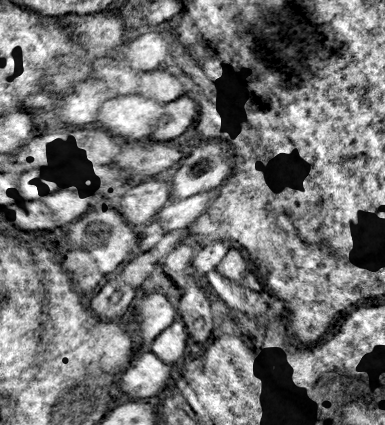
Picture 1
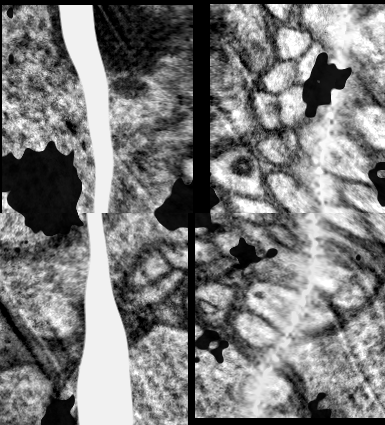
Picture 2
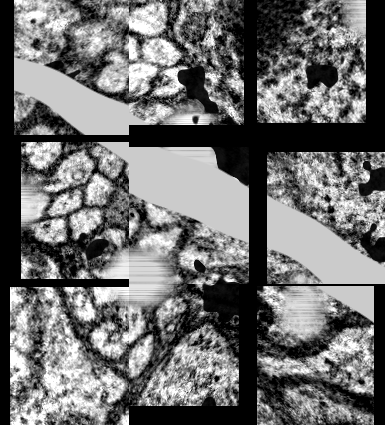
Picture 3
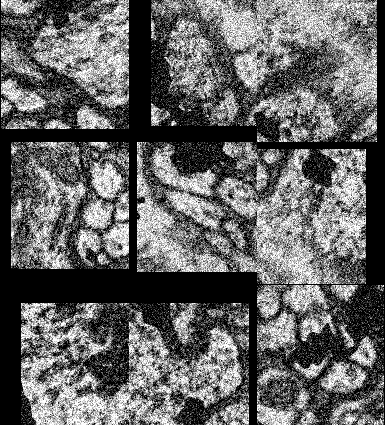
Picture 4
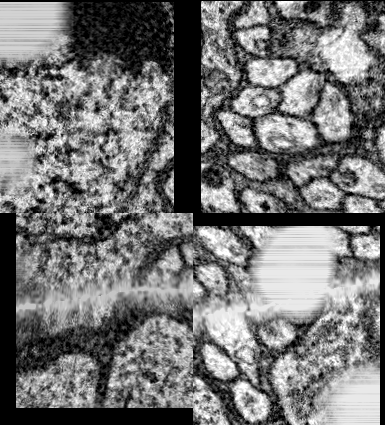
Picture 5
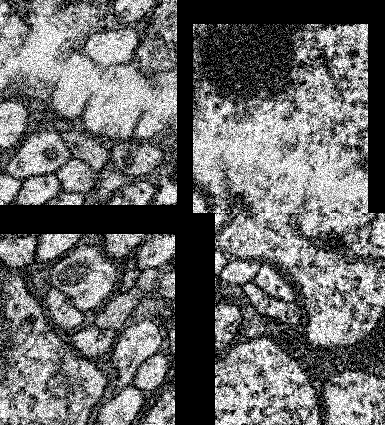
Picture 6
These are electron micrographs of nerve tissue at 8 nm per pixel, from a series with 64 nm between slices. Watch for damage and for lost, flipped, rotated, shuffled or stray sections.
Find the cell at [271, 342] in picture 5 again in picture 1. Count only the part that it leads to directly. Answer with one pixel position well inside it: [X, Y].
[103, 303]

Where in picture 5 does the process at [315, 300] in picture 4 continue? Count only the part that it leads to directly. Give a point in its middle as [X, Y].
[359, 177]

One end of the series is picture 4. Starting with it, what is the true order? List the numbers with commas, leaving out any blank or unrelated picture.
4, 1, 3, 2, 6, 5

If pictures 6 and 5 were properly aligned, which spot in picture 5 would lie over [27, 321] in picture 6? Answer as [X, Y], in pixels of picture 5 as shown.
[335, 308]

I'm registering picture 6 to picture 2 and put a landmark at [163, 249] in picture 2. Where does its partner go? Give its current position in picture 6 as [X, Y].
[262, 262]

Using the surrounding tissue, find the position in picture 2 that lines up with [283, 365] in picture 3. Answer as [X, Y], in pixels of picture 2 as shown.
[46, 357]

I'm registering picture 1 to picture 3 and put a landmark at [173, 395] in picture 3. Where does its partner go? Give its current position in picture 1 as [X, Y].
[214, 405]

